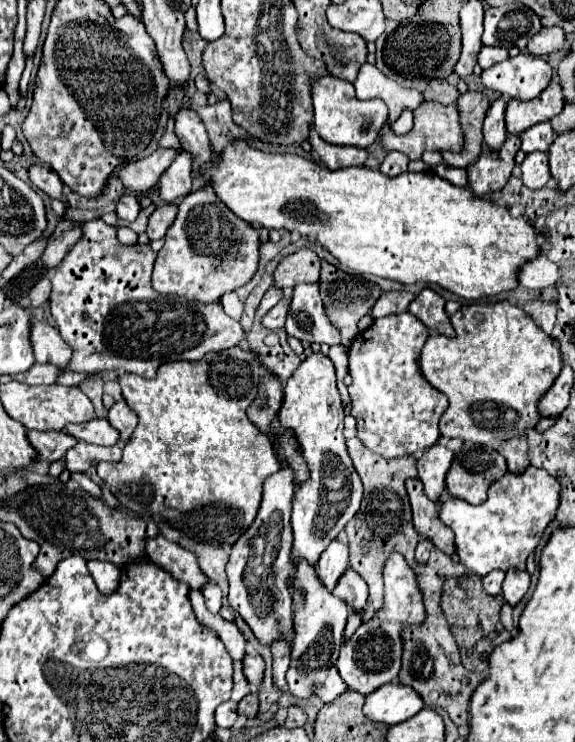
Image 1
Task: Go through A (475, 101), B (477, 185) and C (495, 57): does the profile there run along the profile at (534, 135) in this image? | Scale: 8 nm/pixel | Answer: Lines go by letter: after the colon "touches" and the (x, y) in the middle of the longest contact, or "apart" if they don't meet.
A: apart
B: touches (520, 142)
C: apart

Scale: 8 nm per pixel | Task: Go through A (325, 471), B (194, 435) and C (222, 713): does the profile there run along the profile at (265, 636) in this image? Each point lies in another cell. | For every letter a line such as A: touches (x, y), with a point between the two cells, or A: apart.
A: touches (291, 528)
B: touches (259, 503)
C: apart

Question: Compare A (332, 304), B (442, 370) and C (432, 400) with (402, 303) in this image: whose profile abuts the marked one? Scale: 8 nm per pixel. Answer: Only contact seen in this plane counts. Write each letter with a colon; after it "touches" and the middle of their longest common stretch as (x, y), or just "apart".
A: touches (375, 302)
B: apart
C: touches (391, 314)

